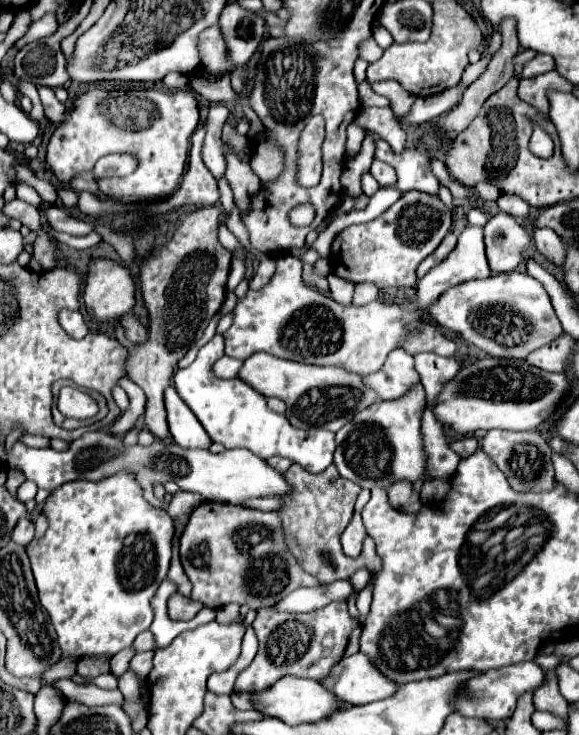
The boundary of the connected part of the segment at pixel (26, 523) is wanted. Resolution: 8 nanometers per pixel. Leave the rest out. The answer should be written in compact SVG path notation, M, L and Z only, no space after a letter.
M20 518L14 532L12 532L12 540L16 544L26 546L26 544L30 544L32 538L34 538L34 522L30 518Z

